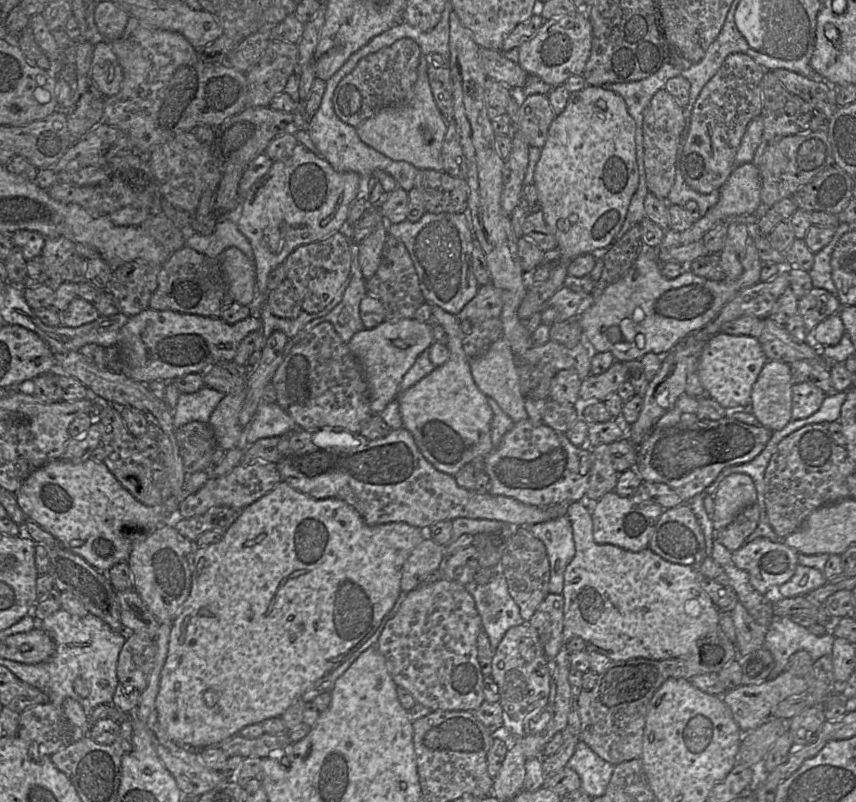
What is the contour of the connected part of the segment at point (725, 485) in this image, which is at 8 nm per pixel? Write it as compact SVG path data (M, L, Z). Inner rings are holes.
M734 473L722 480L713 497L712 524L716 531L729 525L746 507L757 502L756 488L747 474Z

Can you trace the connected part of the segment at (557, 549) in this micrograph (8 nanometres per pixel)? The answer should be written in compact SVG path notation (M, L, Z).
M564 515L546 522L521 527L527 527L532 535L544 544L550 564L550 579L548 590L550 593L561 594L563 591L564 571L569 562L575 556L575 544L569 518L567 515Z

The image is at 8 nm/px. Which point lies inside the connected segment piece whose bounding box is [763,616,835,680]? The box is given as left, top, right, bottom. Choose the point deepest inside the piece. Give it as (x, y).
(783, 637)

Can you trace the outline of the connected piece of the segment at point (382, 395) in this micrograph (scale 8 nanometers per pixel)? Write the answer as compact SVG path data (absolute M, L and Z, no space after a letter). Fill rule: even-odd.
M411 319L384 320L372 329L355 333L347 342L352 354L363 368L368 384L370 410L379 415L398 395L398 387L416 358L434 342L432 327L428 322Z

